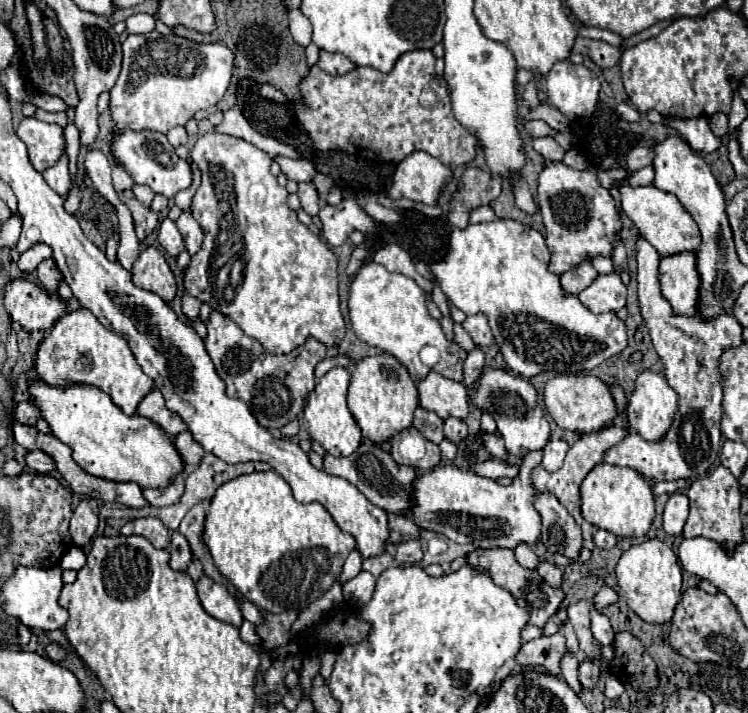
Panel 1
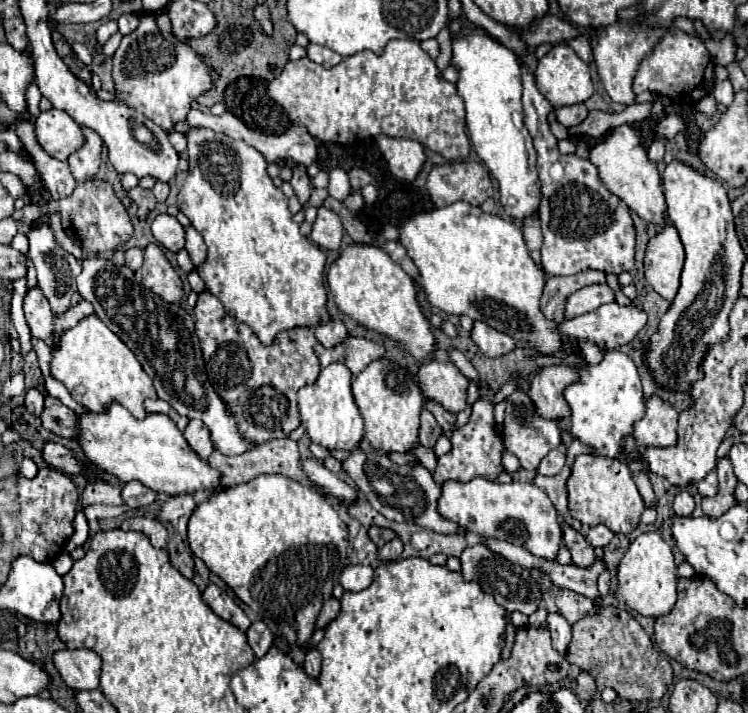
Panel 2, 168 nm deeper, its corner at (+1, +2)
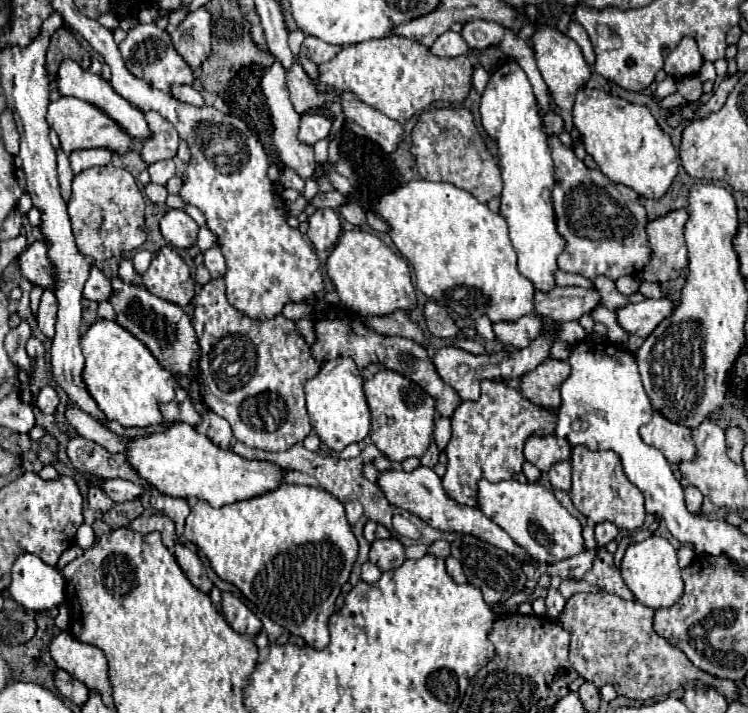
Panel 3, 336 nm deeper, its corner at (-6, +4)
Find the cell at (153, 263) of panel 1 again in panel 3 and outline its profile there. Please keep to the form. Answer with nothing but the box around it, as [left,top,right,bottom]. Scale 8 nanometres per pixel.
[143,246,195,308]

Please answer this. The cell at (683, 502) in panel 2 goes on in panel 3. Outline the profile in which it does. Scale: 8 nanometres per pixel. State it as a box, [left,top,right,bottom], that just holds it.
[685,486,703,514]

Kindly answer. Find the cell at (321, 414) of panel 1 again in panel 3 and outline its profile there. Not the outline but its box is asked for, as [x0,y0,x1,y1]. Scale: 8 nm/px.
[305,358,371,452]

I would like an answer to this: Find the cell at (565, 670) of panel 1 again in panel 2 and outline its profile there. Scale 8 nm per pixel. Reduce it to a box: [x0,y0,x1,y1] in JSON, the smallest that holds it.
[546,612,572,654]

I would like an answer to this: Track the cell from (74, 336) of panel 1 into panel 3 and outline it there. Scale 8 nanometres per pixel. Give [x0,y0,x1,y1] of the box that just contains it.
[81,320,177,428]

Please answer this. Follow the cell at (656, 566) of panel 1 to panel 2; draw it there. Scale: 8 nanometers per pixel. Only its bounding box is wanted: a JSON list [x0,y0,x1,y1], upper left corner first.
[618,532,676,616]

